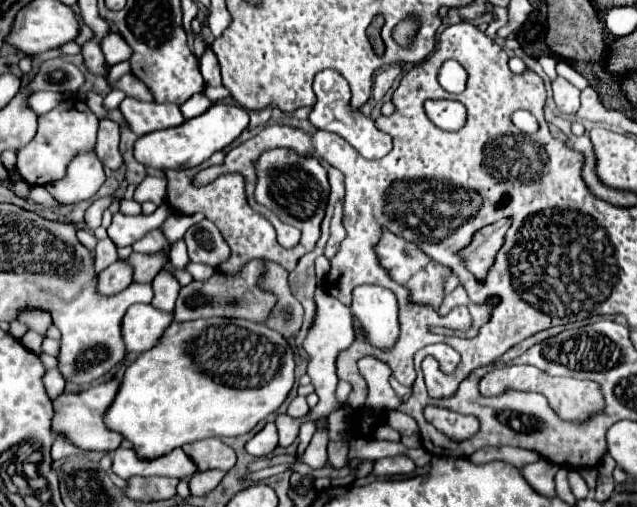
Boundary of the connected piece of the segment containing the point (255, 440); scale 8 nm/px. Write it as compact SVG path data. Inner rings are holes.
M267 422L245 446L245 450L255 456L255 458L261 458L261 456L267 456L271 454L273 450L277 448L277 428L273 422Z

